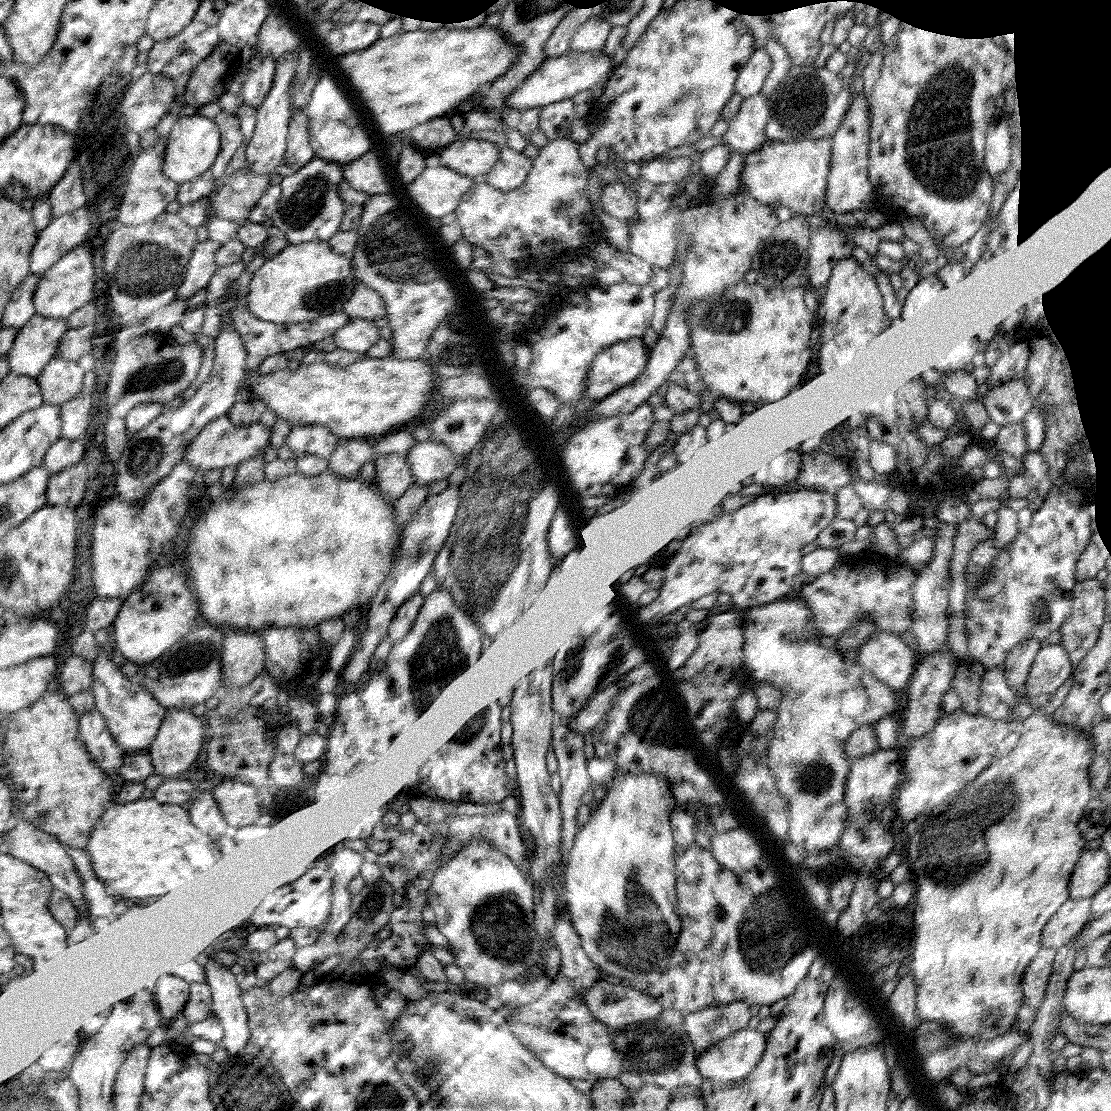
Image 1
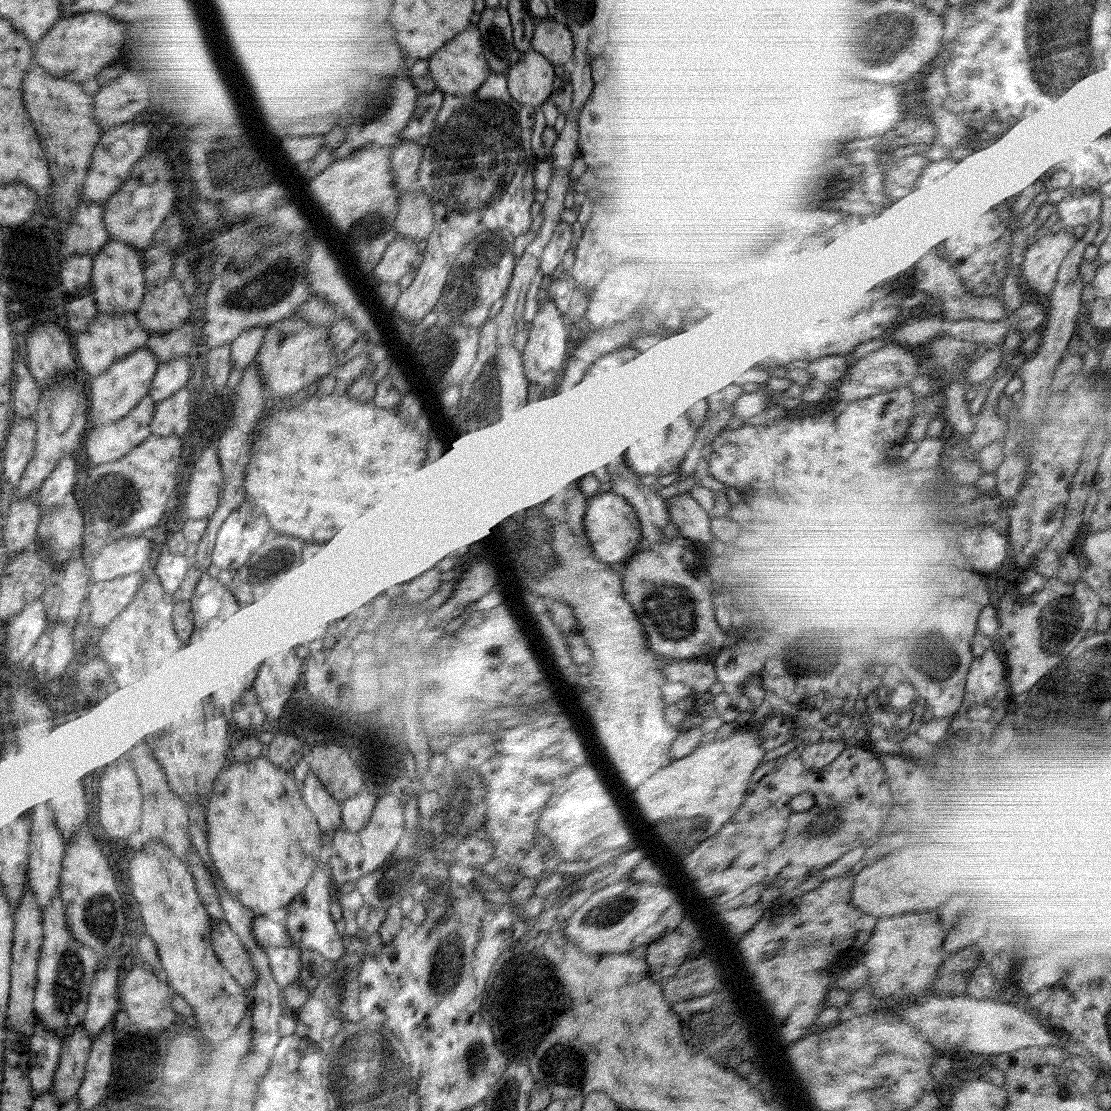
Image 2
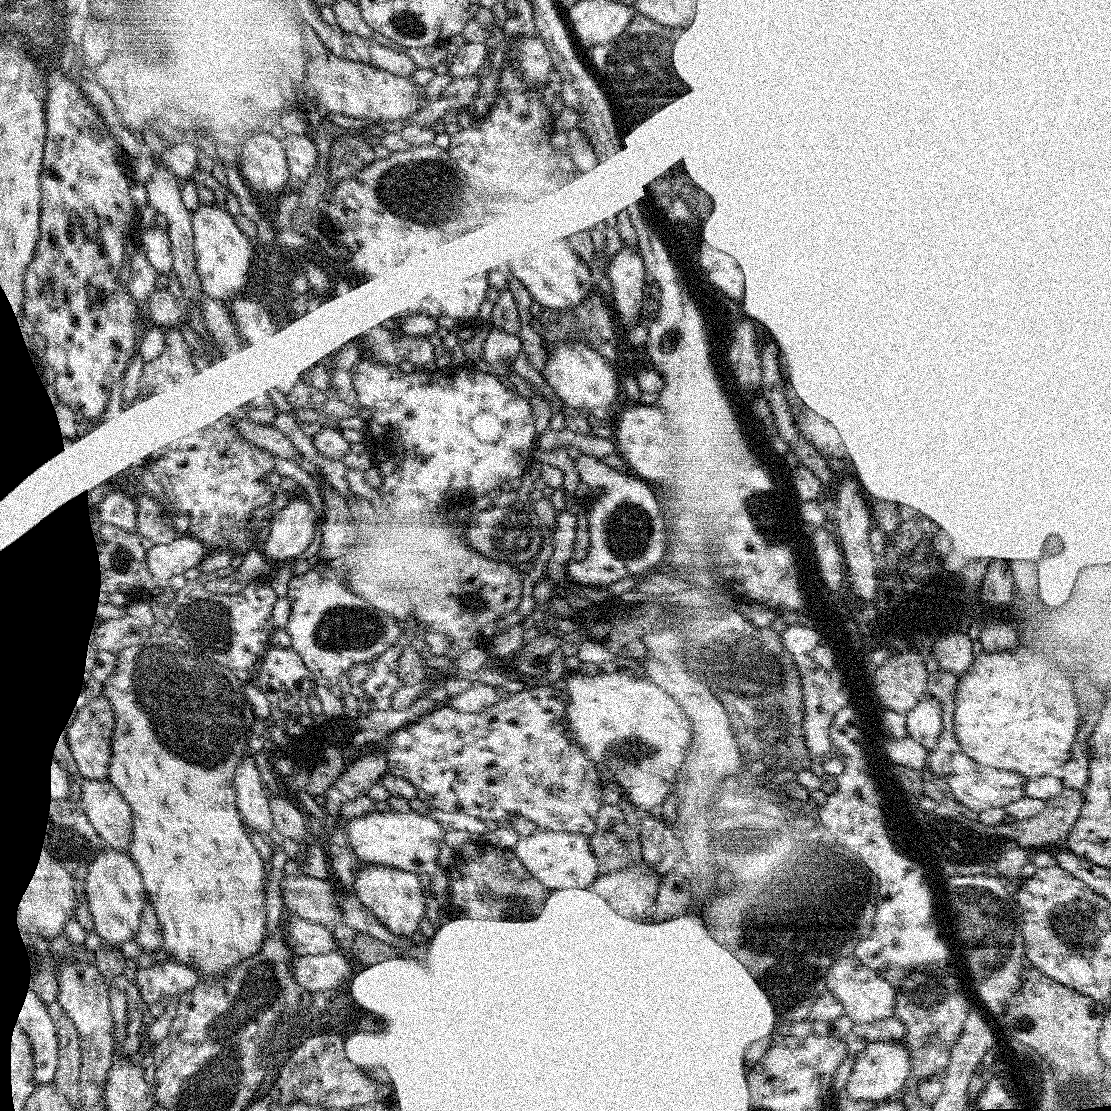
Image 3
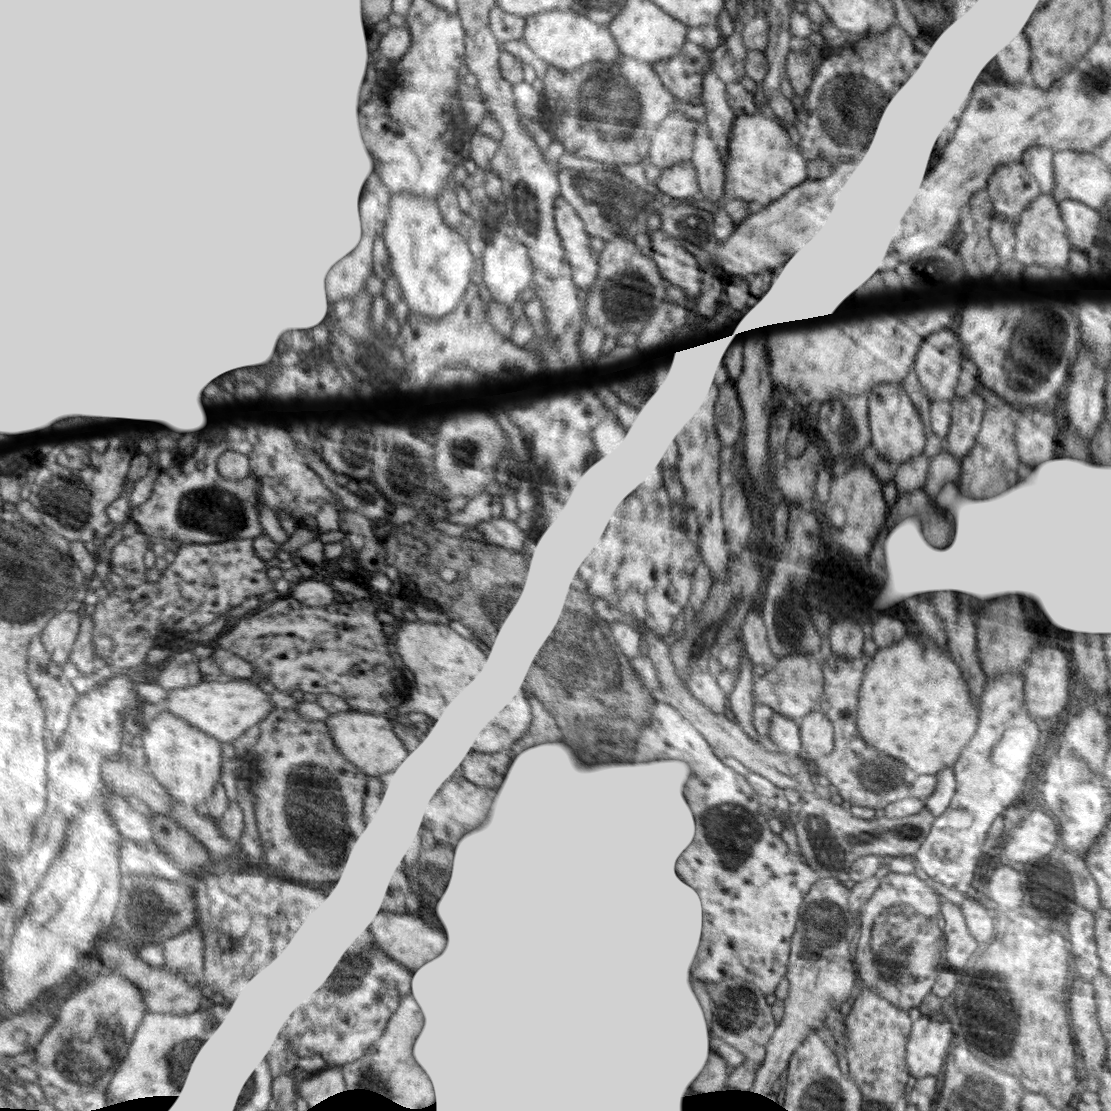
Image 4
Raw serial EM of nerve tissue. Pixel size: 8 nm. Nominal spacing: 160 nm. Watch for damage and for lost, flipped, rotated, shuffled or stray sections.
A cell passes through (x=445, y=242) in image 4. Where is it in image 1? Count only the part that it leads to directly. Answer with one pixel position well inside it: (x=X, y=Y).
(x=622, y=362)

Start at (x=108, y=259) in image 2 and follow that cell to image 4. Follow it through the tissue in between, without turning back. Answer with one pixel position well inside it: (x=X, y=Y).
(x=1040, y=236)

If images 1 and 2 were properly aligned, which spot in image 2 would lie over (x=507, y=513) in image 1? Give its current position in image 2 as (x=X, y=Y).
(x=540, y=536)

